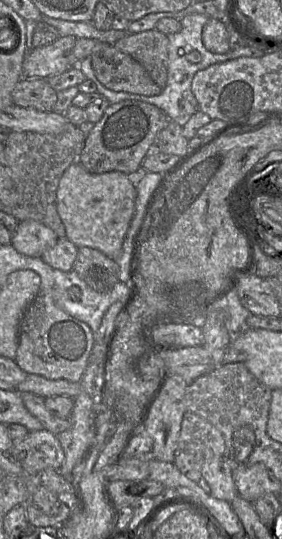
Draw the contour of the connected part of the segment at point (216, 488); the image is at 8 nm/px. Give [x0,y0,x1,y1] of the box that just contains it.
[202,455,238,503]

